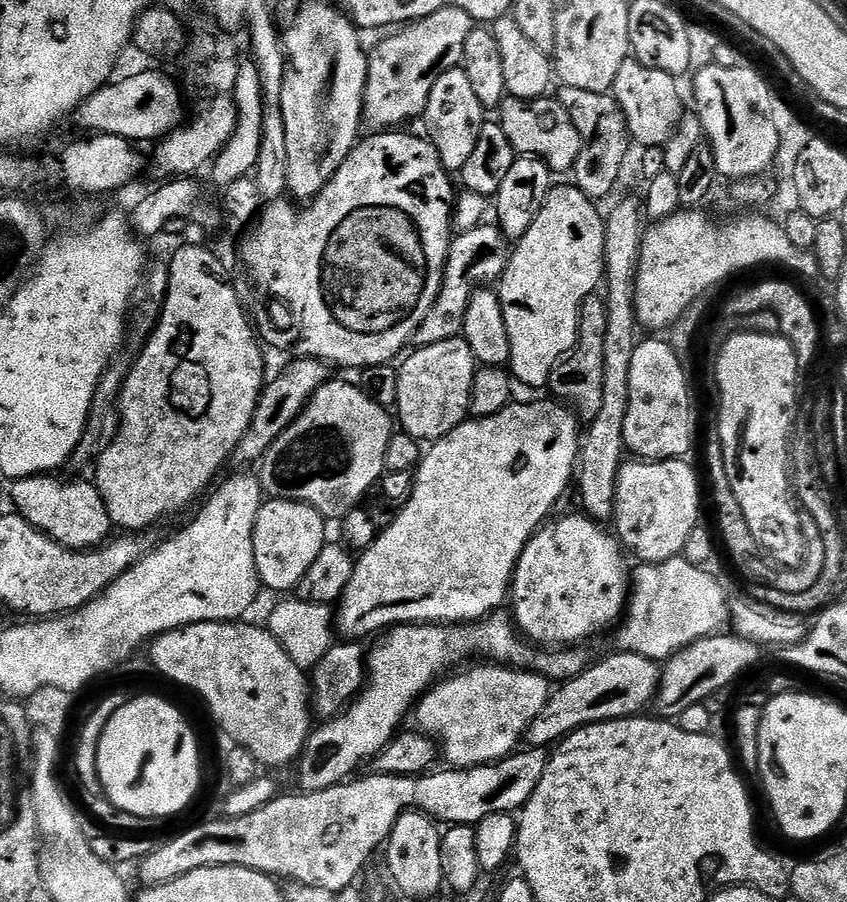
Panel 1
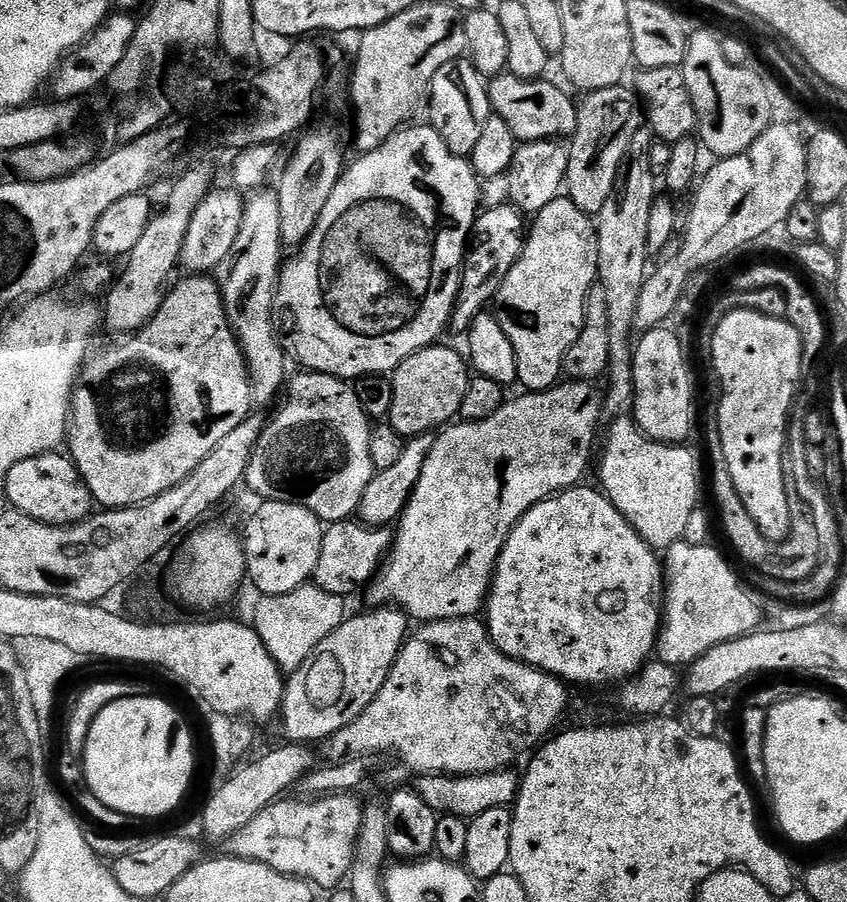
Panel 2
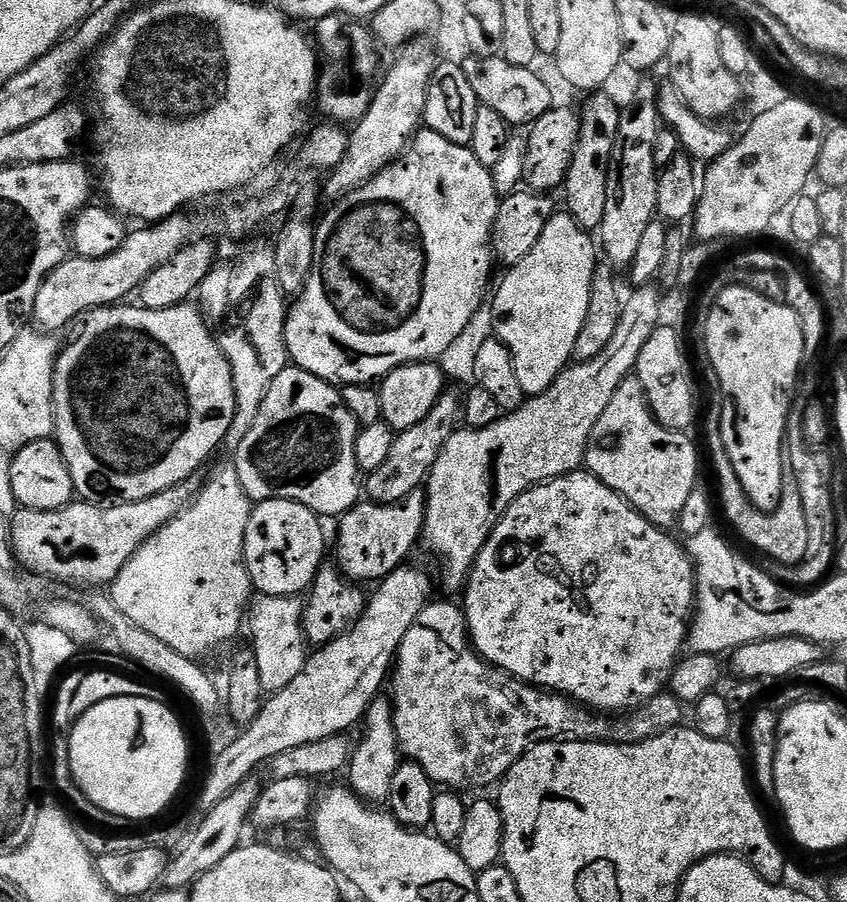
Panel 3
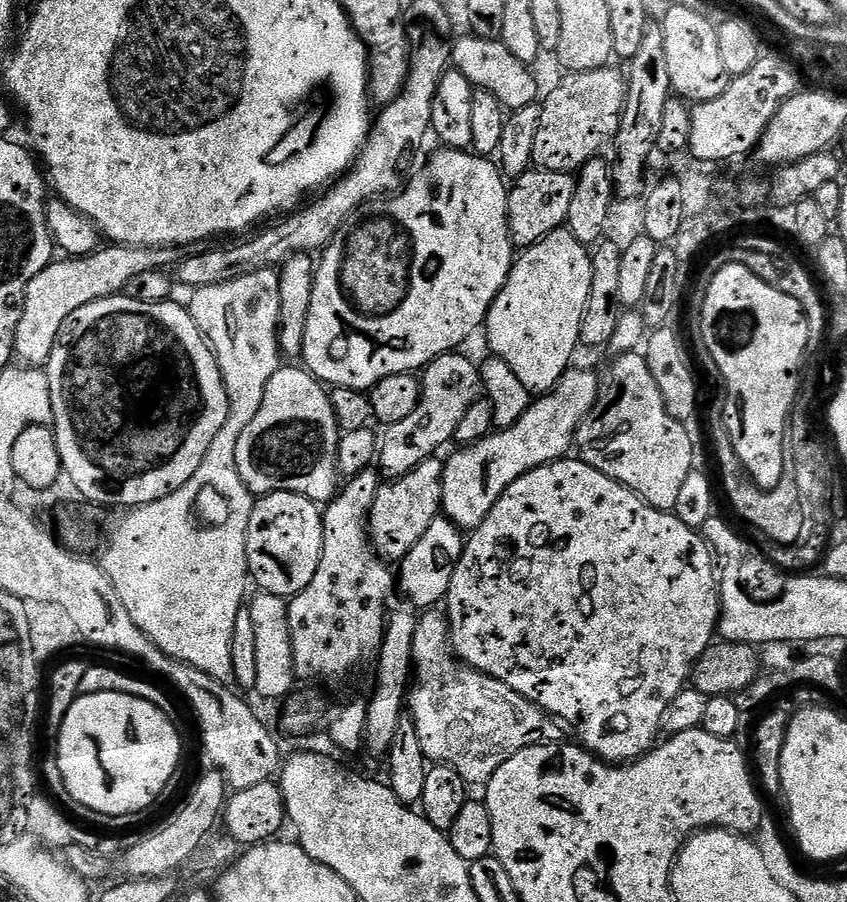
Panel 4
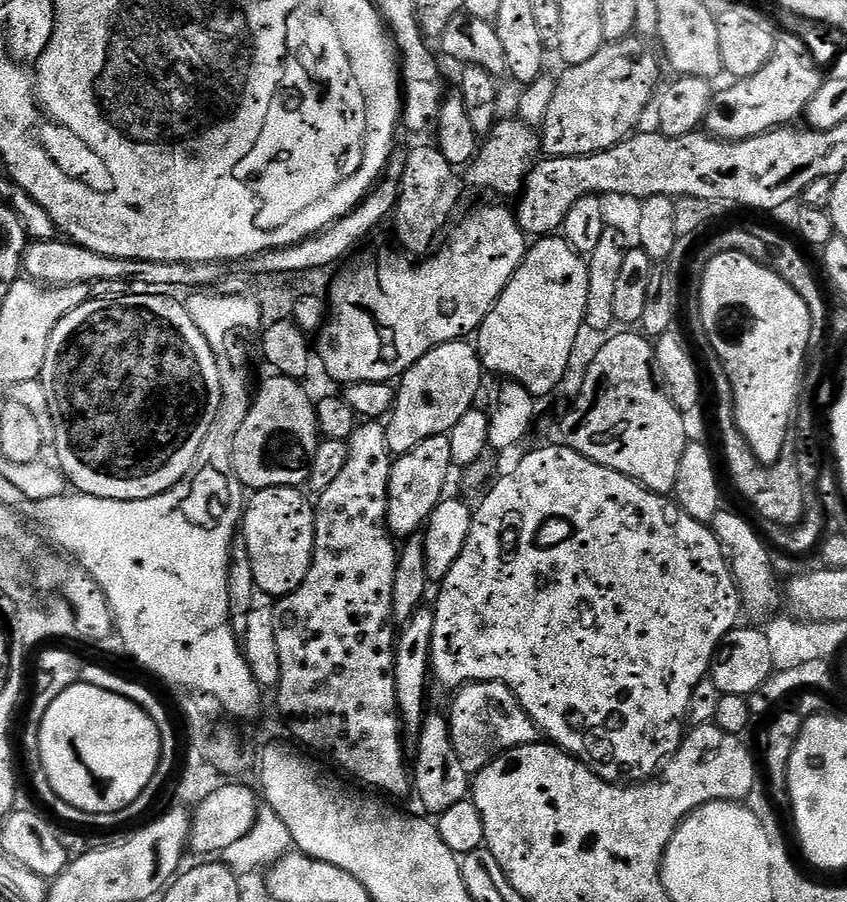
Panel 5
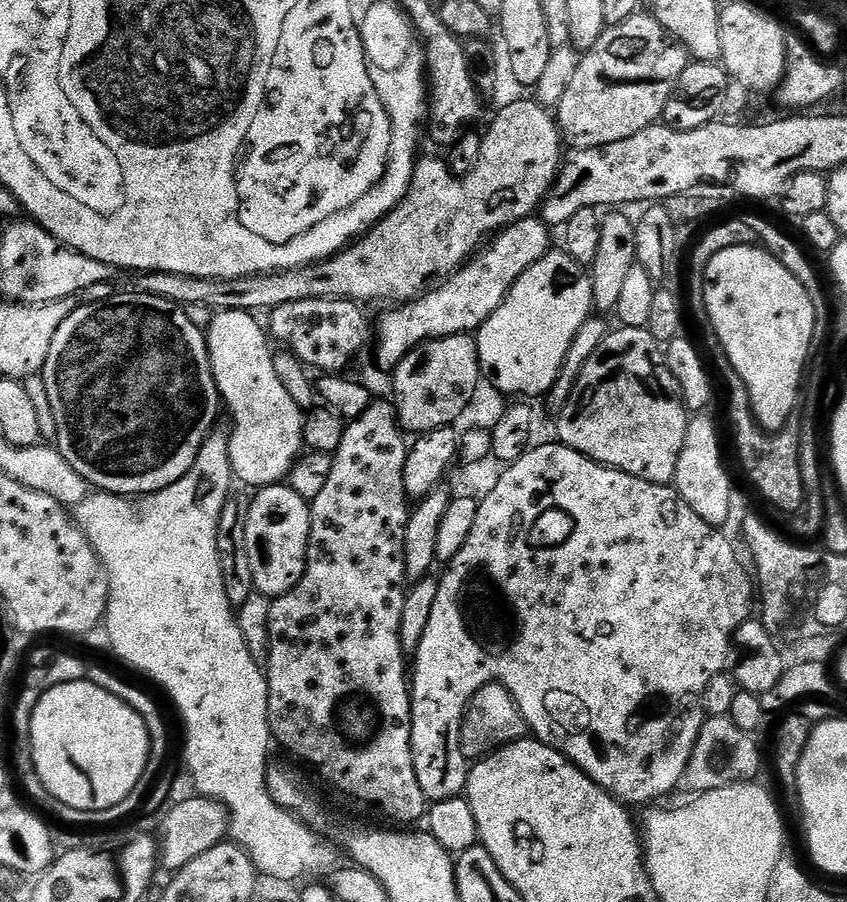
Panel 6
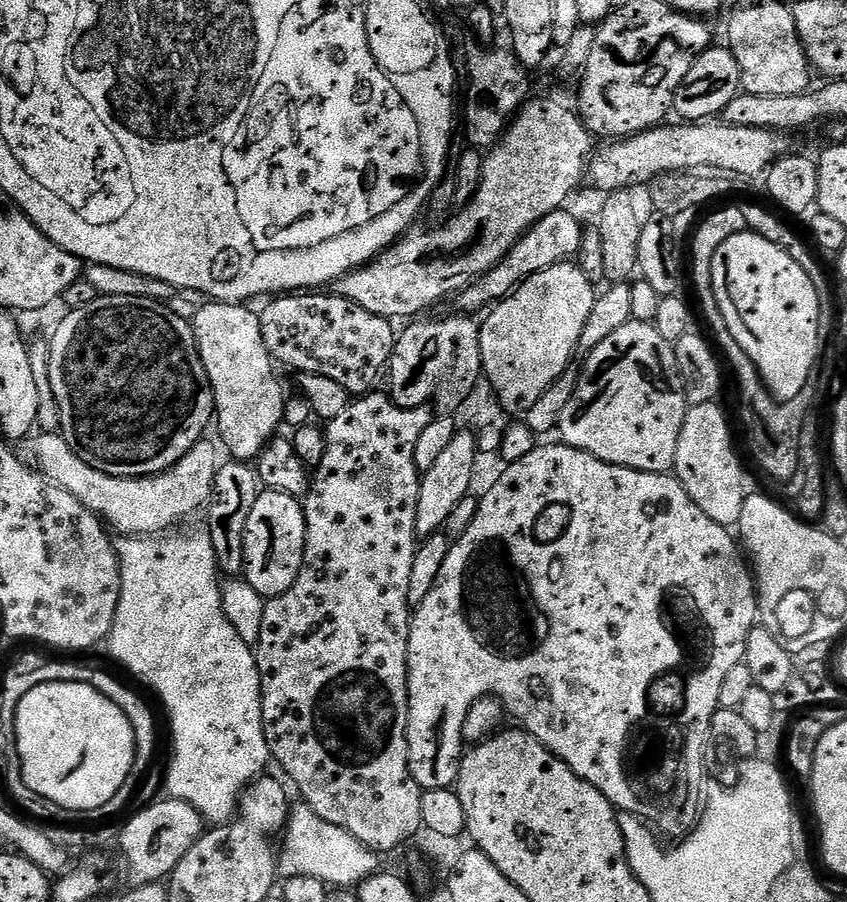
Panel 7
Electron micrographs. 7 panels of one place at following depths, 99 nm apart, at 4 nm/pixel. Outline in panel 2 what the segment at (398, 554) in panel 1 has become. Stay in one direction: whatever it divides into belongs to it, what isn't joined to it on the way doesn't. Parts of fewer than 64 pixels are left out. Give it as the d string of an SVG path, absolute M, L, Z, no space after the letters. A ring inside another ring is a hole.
M568 378L544 392L525 391L517 400L509 399L498 414L485 420L445 427L436 436L434 450L422 466L422 478L395 525L392 548L367 589L368 604L398 606L416 622L476 616L485 607L502 546L526 510L566 488L577 487L588 463L593 463L592 443L596 426L602 422L602 392L594 385Z

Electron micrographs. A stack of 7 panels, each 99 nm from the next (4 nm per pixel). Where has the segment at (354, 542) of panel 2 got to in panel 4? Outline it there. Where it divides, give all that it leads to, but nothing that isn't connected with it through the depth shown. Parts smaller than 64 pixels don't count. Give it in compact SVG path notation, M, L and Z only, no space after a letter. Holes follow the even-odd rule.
M433 458L422 462L413 472L402 478L381 483L374 498L374 506L368 515L368 537L372 539L372 548L380 555L381 560L402 561L418 545L418 540L429 529L430 524L441 515L444 502L443 477L444 460Z

